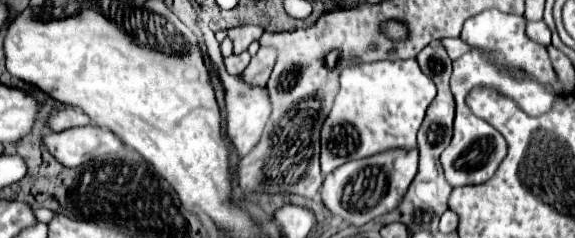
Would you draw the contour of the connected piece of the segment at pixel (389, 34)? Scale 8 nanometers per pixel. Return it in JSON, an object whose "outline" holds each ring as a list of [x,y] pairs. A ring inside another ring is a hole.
{"outline":[[[383,21],[379,25],[379,31],[387,39],[393,39],[393,41],[401,41],[401,39],[407,39],[409,37],[409,25],[407,23],[401,23],[401,21]]]}

